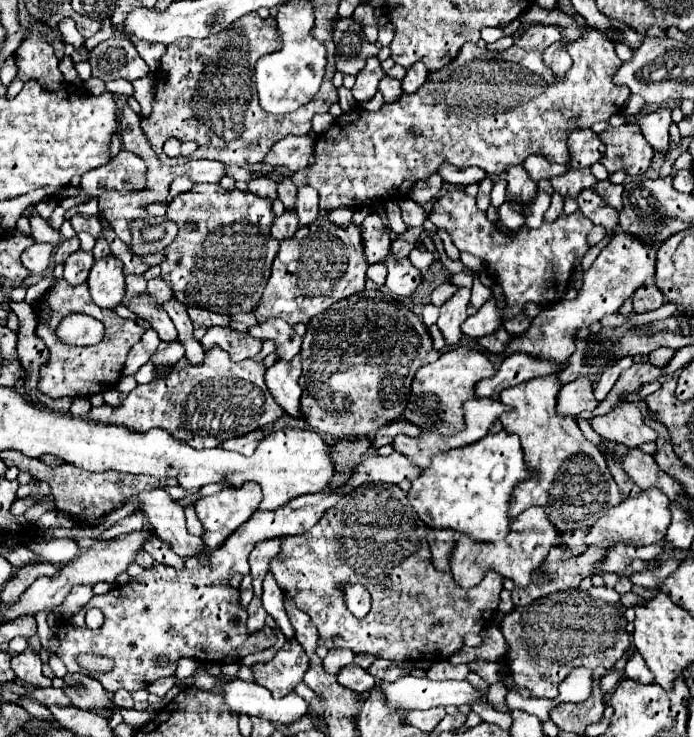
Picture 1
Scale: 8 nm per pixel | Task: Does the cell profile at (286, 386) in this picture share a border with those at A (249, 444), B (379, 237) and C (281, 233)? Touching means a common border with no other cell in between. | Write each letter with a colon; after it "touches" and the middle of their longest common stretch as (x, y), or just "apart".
A: apart
B: apart
C: apart

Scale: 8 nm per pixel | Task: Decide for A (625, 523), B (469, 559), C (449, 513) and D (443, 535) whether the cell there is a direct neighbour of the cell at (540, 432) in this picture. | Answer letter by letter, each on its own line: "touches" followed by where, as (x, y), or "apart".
A: touches (606, 511)
B: touches (545, 515)
C: touches (526, 466)
D: apart

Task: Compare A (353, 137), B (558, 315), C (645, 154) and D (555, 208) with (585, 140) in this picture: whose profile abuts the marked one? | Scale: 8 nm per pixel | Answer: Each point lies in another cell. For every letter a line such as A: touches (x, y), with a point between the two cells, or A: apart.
A: touches (567, 141)
B: apart
C: touches (604, 146)
D: apart

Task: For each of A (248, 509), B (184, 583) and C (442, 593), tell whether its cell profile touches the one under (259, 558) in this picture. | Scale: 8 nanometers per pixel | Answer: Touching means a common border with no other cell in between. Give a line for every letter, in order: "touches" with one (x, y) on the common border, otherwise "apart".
A: apart
B: touches (254, 547)
C: touches (274, 555)

